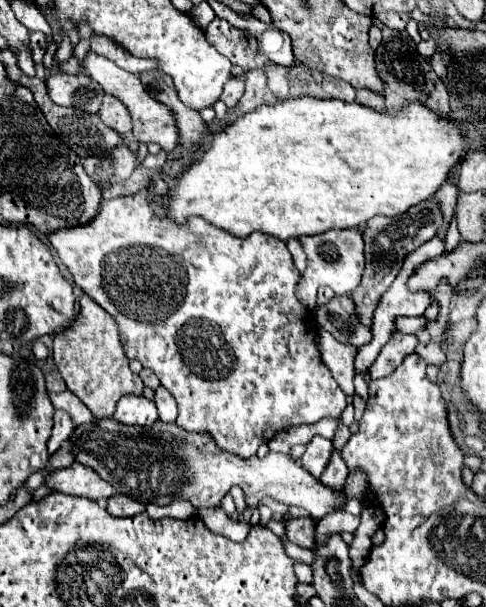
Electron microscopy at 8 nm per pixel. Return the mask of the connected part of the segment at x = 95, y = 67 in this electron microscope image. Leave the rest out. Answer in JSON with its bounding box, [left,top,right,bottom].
[61,51,177,151]

